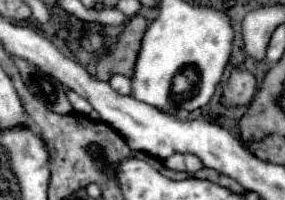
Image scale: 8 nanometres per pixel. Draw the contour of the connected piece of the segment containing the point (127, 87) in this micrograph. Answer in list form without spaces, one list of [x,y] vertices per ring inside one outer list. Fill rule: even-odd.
[[[112,76],[110,80],[110,86],[118,92],[118,94],[132,94],[132,84],[130,84],[130,78],[128,76]]]

